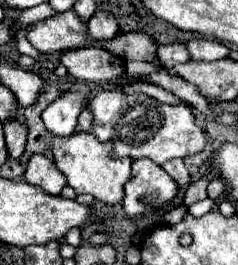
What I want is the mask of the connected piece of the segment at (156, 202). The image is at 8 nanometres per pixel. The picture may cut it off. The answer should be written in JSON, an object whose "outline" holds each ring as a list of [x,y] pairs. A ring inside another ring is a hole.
{"outline":[[[138,159],[132,161],[132,175],[126,181],[124,191],[124,213],[130,219],[146,217],[172,207],[172,201],[178,195],[178,183],[154,161]]]}

